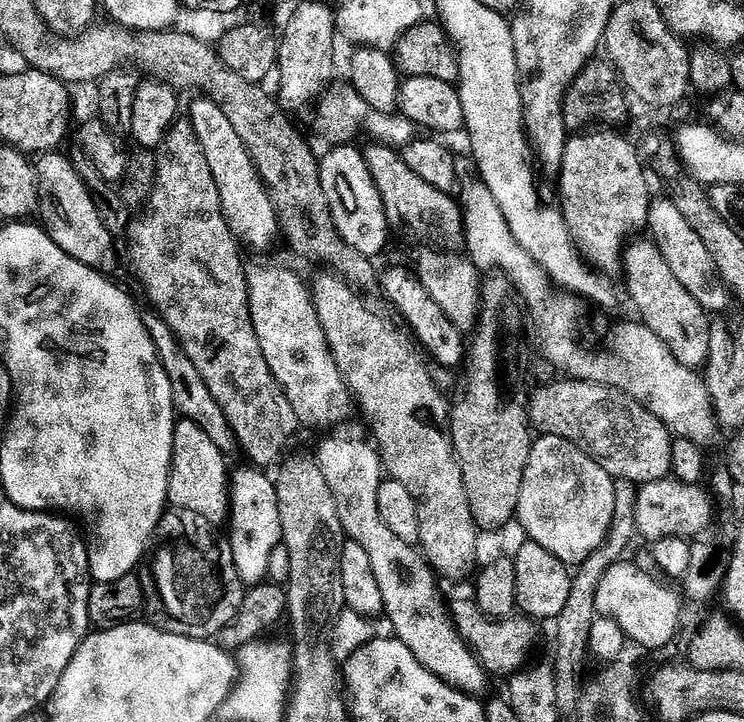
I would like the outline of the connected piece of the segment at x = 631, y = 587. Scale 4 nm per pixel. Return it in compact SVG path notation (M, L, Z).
M629 562L610 566L600 582L596 594L596 610L601 617L617 621L627 639L644 648L664 648L676 636L676 623L680 612L672 604L664 604L664 588L656 584L652 576L647 576L640 568Z

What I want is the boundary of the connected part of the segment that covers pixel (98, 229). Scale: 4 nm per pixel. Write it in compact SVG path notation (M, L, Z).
M51 150L35 161L36 183L39 185L38 216L44 219L42 224L48 236L59 248L66 250L70 258L99 269L112 248L113 233L104 225L96 198L88 188L88 183L80 176L79 167L60 154L59 151Z

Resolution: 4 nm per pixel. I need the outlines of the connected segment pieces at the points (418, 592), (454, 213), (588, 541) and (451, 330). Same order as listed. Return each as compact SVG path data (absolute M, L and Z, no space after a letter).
M344 422L333 427L325 435L329 436L321 442L318 453L321 470L337 500L345 537L366 550L378 590L381 591L382 610L392 622L395 639L405 644L414 658L424 656L424 648L428 648L428 644L436 644L436 640L440 640L440 644L460 644L464 637L452 636L448 628L428 632L428 624L420 624L420 620L428 620L428 616L420 616L420 612L440 612L440 605L446 602L436 585L438 576L419 547L402 542L402 538L398 538L398 534L393 534L390 526L382 522L378 514L378 490L382 483L380 454L377 445L370 442L369 429L363 423L352 423Z
M380 142L374 144L373 148L363 149L364 161L368 163L370 174L384 198L384 207L393 217L401 216L404 219L402 224L405 229L410 226L428 225L434 226L434 230L444 230L451 226L465 231L464 213L456 196L420 180L414 171L406 166L401 153L395 147L385 146Z
M541 435L530 450L530 458L526 462L526 470L522 478L522 490L518 494L516 516L518 524L524 527L524 532L531 543L542 546L569 566L579 566L594 554L594 550L603 547L612 529L612 519L616 513L614 490L616 480L582 450L576 448L570 441L560 437Z
M388 268L384 272L383 269L380 287L383 299L389 300L400 311L401 318L416 331L417 338L424 343L425 353L428 351L444 368L456 368L460 363L461 365L465 363L465 337L454 326L454 322L446 318L440 300L431 296L433 293L423 285L415 271L407 272L404 268Z

